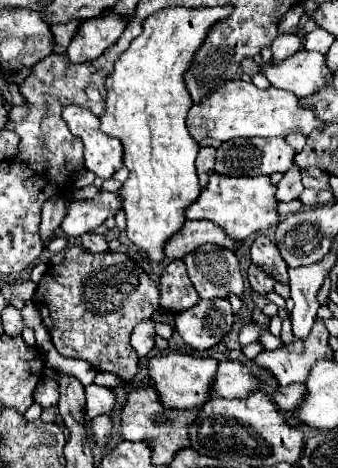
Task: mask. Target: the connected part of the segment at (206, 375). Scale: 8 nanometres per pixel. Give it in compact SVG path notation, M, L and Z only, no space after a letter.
M162 354L148 360L148 376L152 380L154 390L160 396L162 406L166 408L194 408L208 402L208 390L212 384L212 374L216 372L218 362L214 358L198 358L188 354Z

